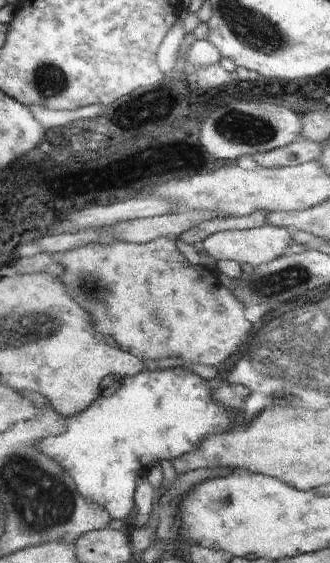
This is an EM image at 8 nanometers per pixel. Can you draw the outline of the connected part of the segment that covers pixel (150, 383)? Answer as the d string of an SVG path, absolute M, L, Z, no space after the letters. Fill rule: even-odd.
M173 364L147 366L134 377L119 378L118 389L111 396L100 396L89 408L68 418L66 431L62 435L41 439L38 449L62 465L87 501L100 504L111 518L123 521L135 506L136 480L147 473L151 462L158 460L161 463L163 459L170 462L201 446L207 436L229 430L225 406L214 400L213 392L203 381L206 380L187 370L175 370Z

